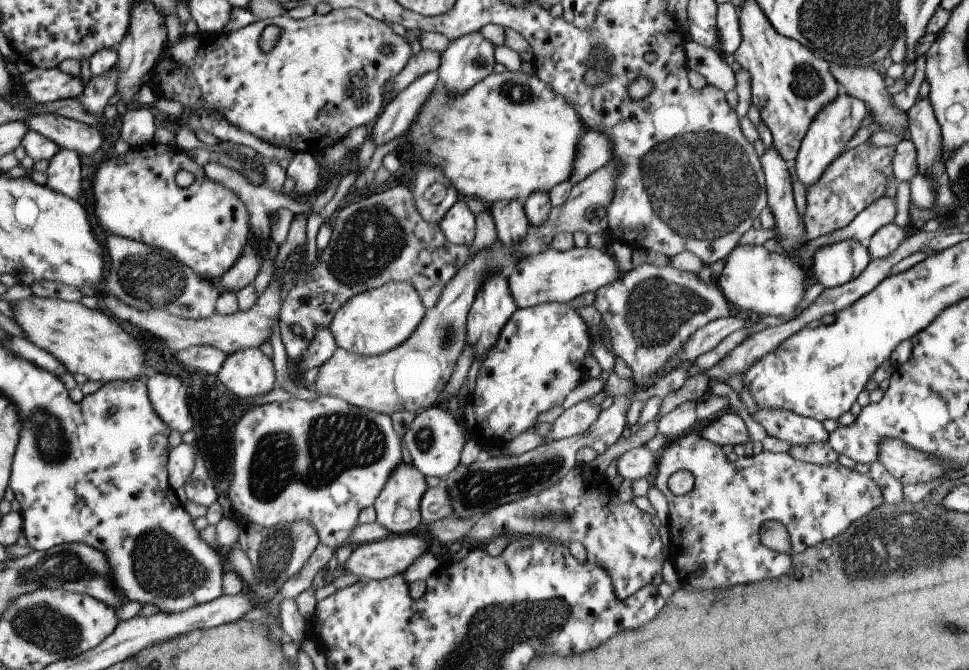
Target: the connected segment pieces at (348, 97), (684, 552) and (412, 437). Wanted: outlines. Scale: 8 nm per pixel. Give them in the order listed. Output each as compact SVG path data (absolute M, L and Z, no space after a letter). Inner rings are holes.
M355 7L333 9L326 15L314 14L304 20L293 20L288 15L274 17L270 20L264 19L254 22L245 28L240 28L236 32L204 32L198 31L192 36L183 35L176 44L168 44L166 50L162 52L159 62L152 70L151 81L154 93L156 96L168 100L180 102L184 106L184 112L181 116L192 115L193 113L209 109L214 113L219 113L229 124L236 126L242 132L248 132L252 136L256 136L263 142L268 142L276 147L289 149L292 153L302 152L310 155L322 153L325 148L335 145L352 130L359 126L371 127L377 120L382 110L383 85L385 82L394 79L406 67L412 56L411 45L406 42L406 39L396 34L391 26L384 21L378 21L365 14L362 10ZM273 25L280 28L280 38L278 44L270 50L264 52L260 46L260 34L266 26Z
M693 432L671 440L666 450L659 452L651 481L652 486L660 490L668 501L671 546L666 552L680 577L679 584L685 582L698 589L710 591L754 584L767 579L773 581L788 574L792 568L794 553L802 554L807 548L819 546L842 535L850 524L864 518L884 502L882 492L872 478L845 468L842 464L815 466L795 460L788 453L773 454L768 451L760 452L757 456L739 457L730 462L720 446ZM680 470L692 472L695 484L688 494L674 495L669 490L667 481ZM766 520L778 520L788 528L792 554L774 552L760 542L760 526Z
M436 404L418 413L403 437L412 457L412 465L424 477L438 477L440 480L460 464L461 452L468 439L468 434L464 434L463 424Z

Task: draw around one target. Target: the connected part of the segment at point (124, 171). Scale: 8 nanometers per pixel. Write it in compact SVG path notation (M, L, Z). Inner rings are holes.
M155 142L140 149L130 149L123 157L115 156L100 162L92 182L94 194L94 213L100 226L111 235L128 238L152 246L153 249L166 250L175 258L190 266L196 274L218 281L240 259L250 236L250 214L244 202L226 186L212 182L204 168L191 160L177 146L165 146ZM183 168L192 175L192 182L182 187L175 182L177 169Z

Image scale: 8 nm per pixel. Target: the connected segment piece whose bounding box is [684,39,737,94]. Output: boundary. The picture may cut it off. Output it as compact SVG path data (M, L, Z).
M688 39L684 45L685 64L689 71L700 74L708 85L716 86L725 94L736 90L737 82L731 66L723 60L723 54Z

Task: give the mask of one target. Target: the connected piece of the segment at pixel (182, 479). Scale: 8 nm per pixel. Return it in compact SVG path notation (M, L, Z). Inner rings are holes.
M181 443L169 452L167 478L173 491L183 487L190 478L196 464L196 450L194 445Z

